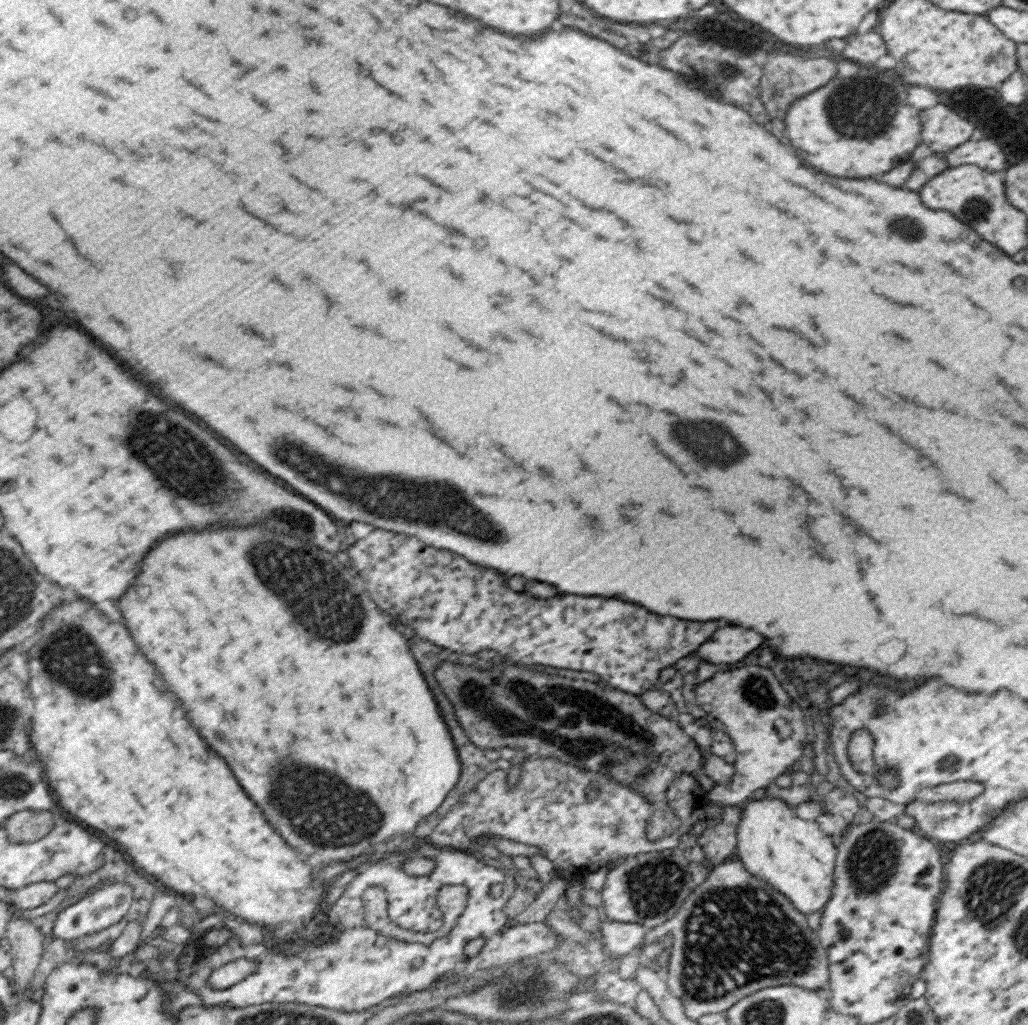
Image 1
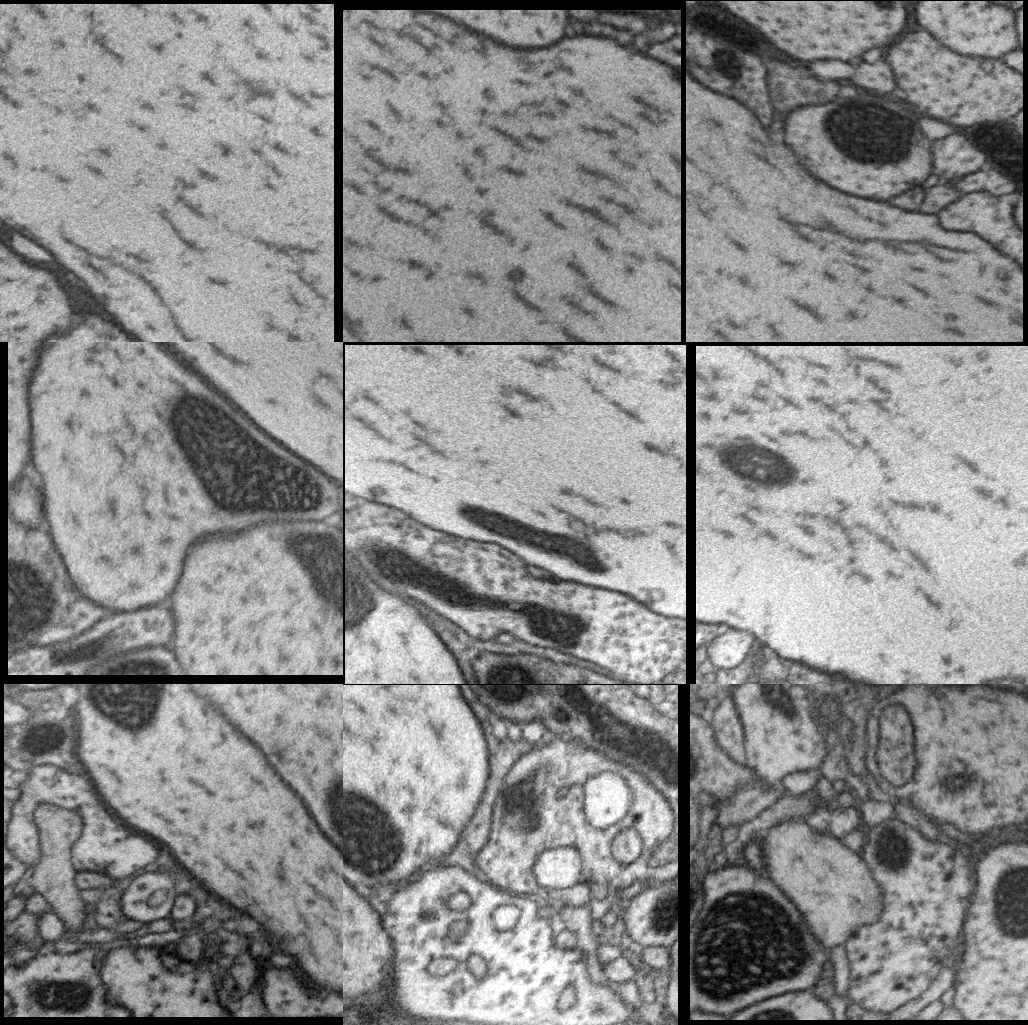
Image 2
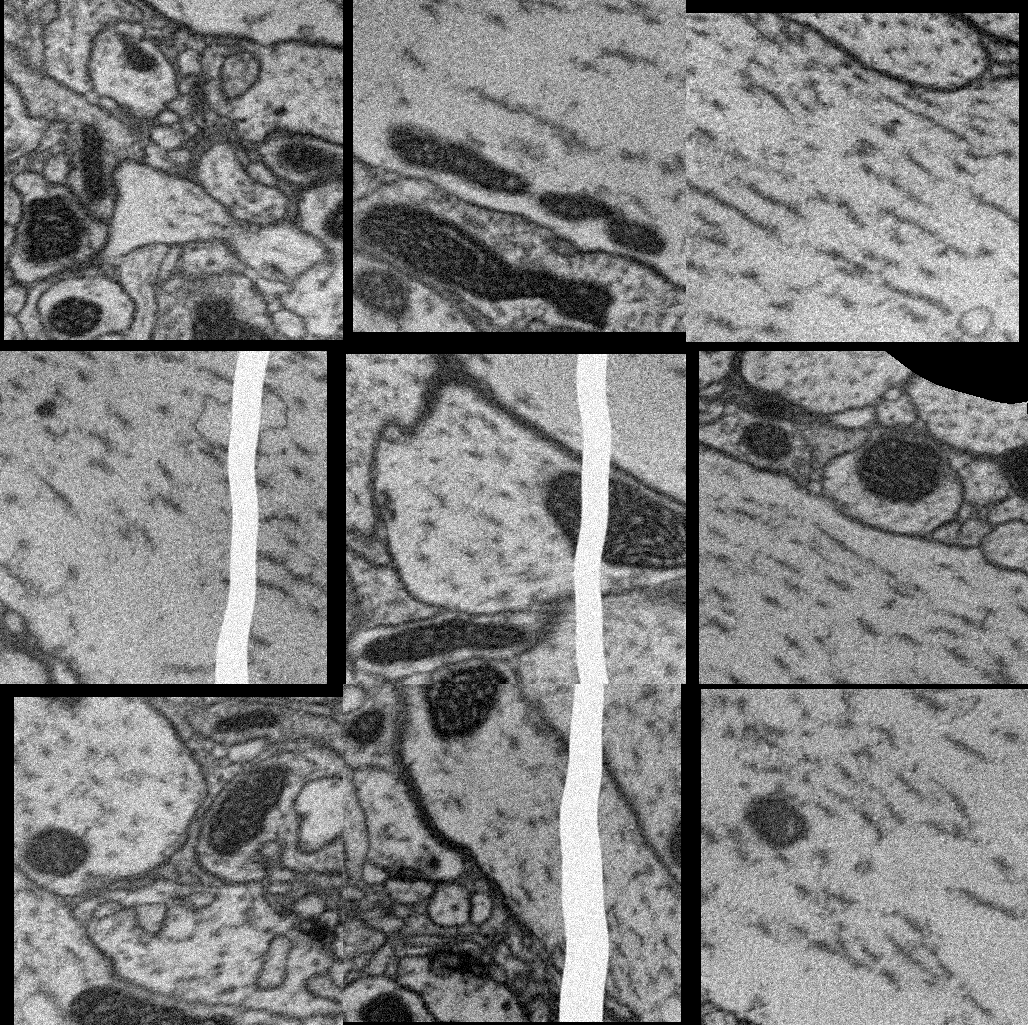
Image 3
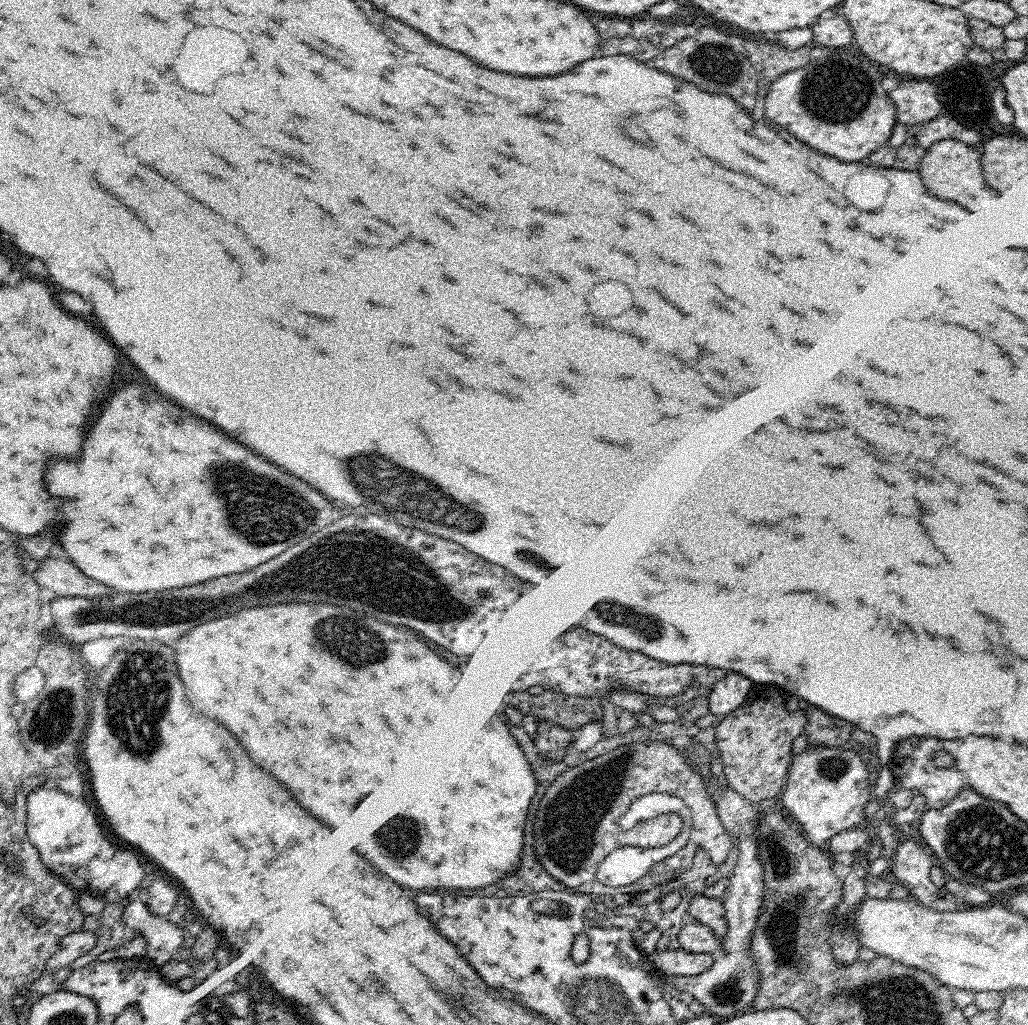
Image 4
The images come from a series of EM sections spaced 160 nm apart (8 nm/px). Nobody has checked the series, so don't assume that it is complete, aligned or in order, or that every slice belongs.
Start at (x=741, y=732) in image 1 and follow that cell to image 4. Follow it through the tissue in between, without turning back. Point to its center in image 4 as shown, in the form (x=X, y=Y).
(x=827, y=794)

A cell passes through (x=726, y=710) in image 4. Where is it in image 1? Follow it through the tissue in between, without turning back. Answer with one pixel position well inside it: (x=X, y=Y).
(x=729, y=645)

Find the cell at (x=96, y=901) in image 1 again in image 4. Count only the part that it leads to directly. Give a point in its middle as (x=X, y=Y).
(x=164, y=939)

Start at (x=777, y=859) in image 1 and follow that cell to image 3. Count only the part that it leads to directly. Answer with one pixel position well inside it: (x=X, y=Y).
(x=155, y=207)

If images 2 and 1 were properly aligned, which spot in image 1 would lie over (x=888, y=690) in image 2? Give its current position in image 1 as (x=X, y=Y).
(x=898, y=710)

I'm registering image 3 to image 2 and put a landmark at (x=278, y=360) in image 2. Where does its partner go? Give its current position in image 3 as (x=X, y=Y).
(x=648, y=416)

